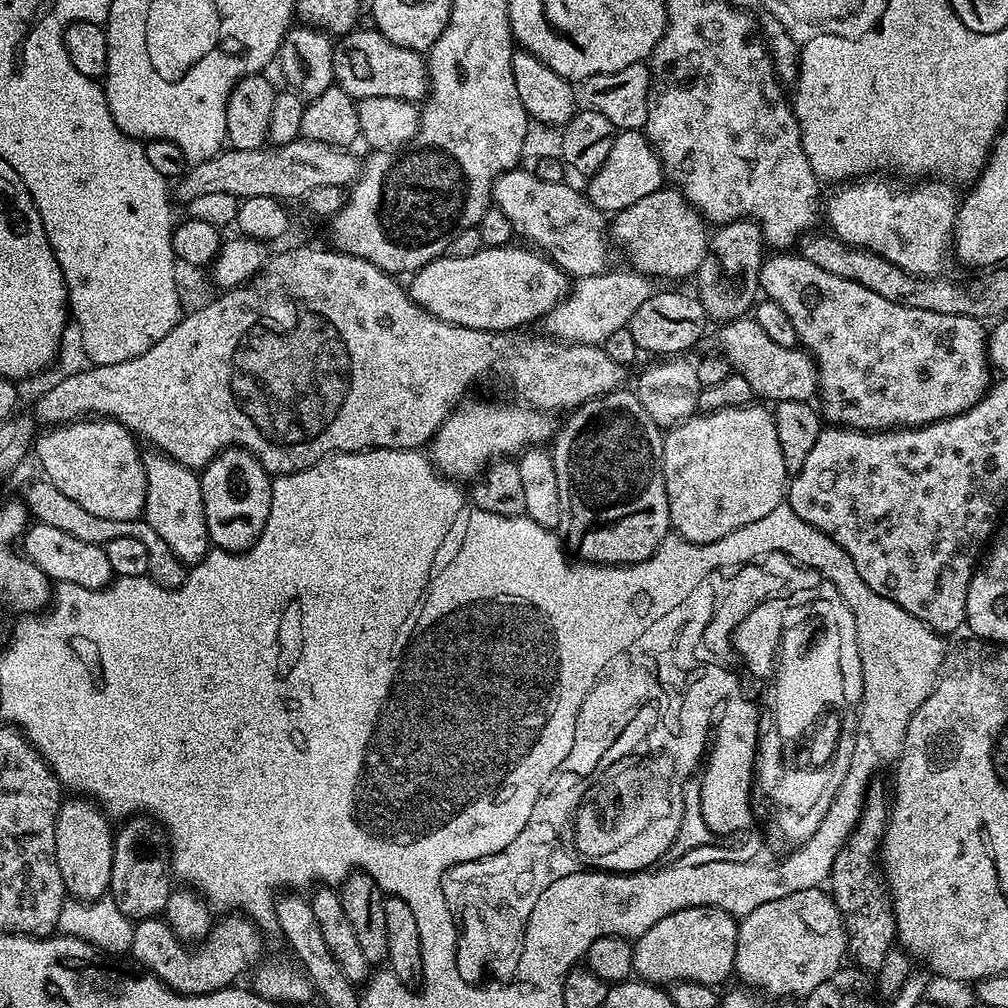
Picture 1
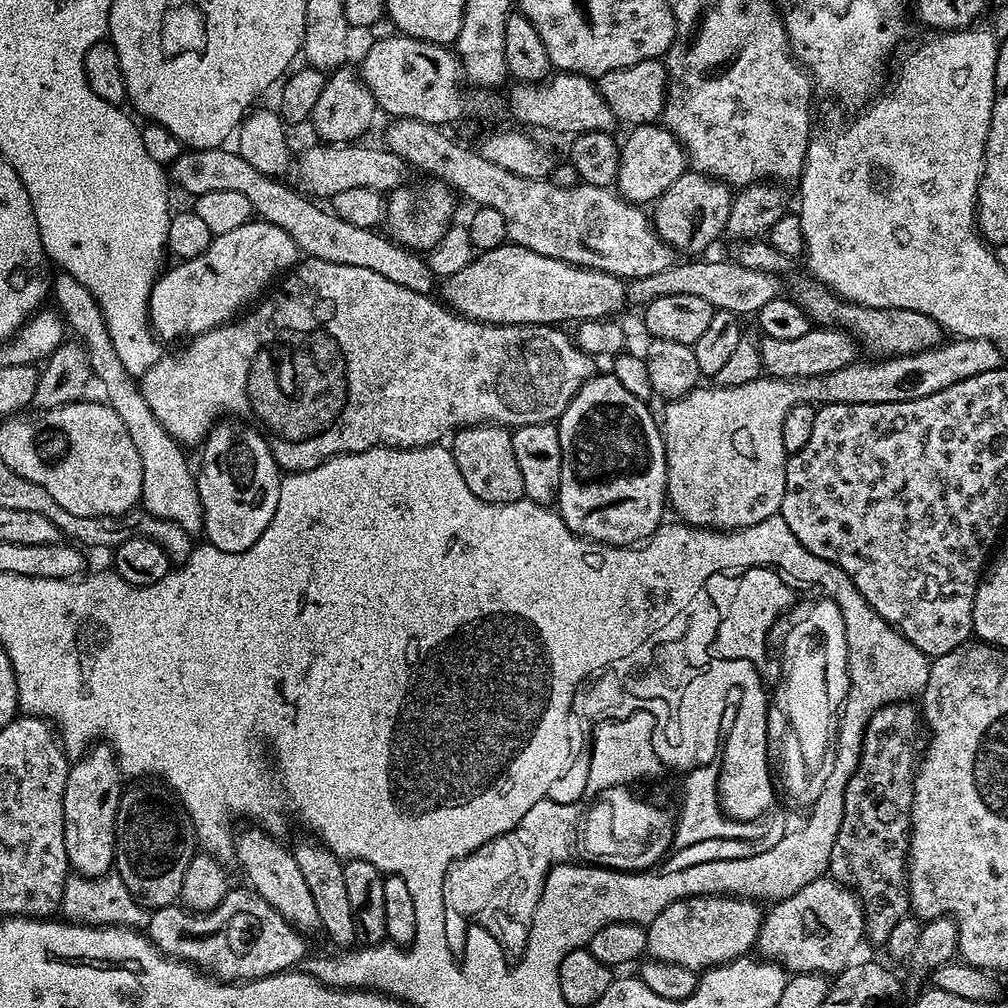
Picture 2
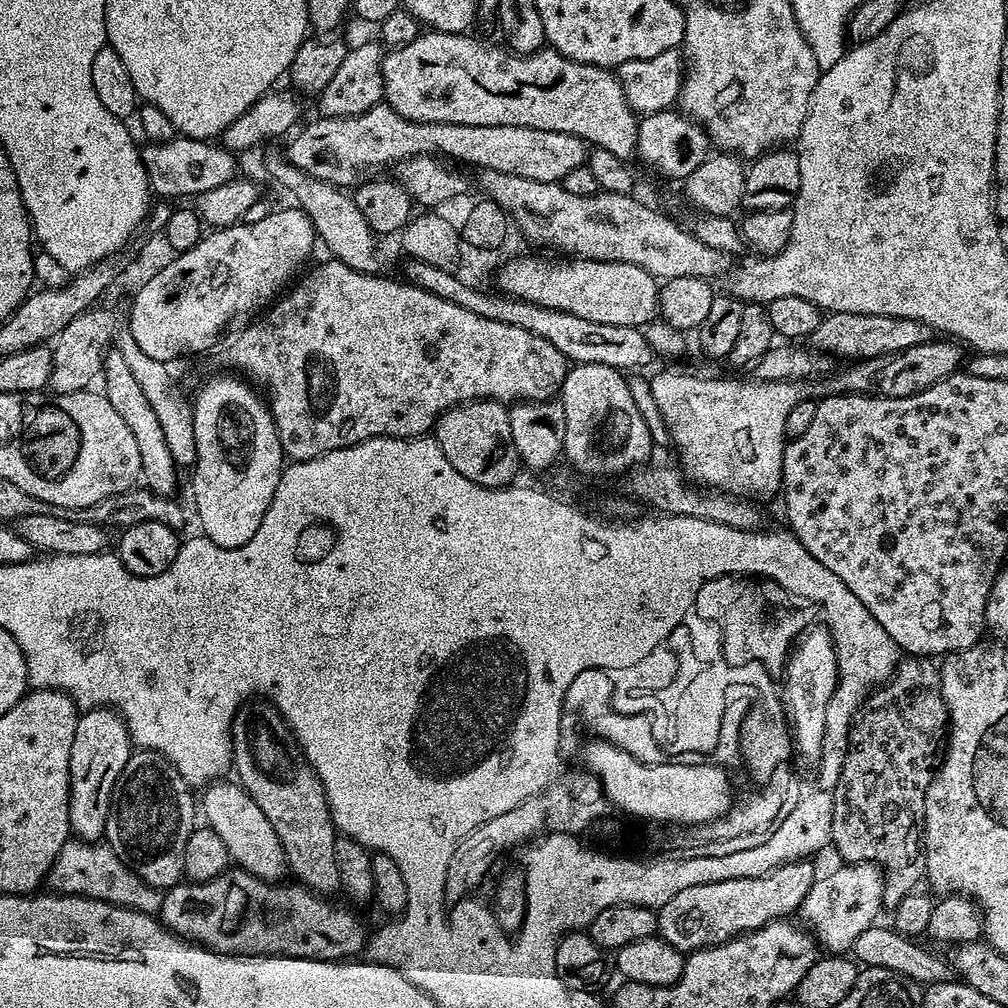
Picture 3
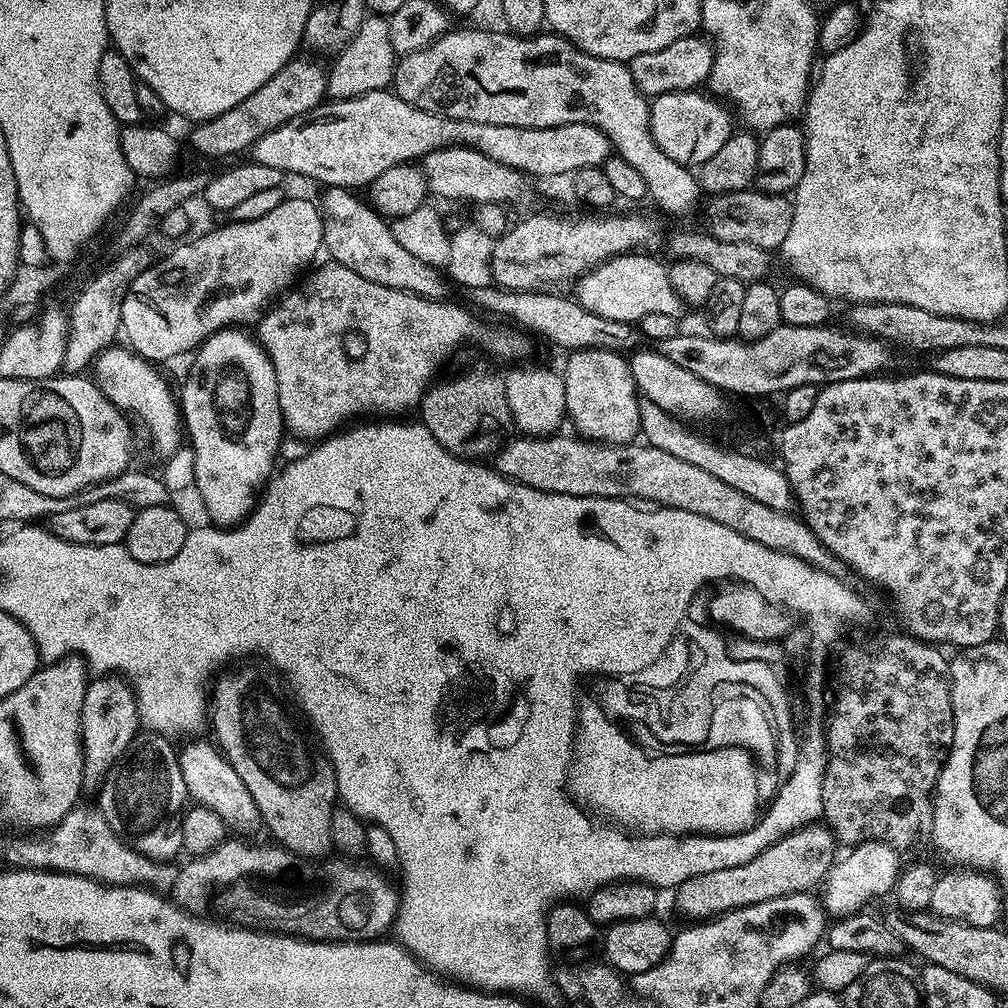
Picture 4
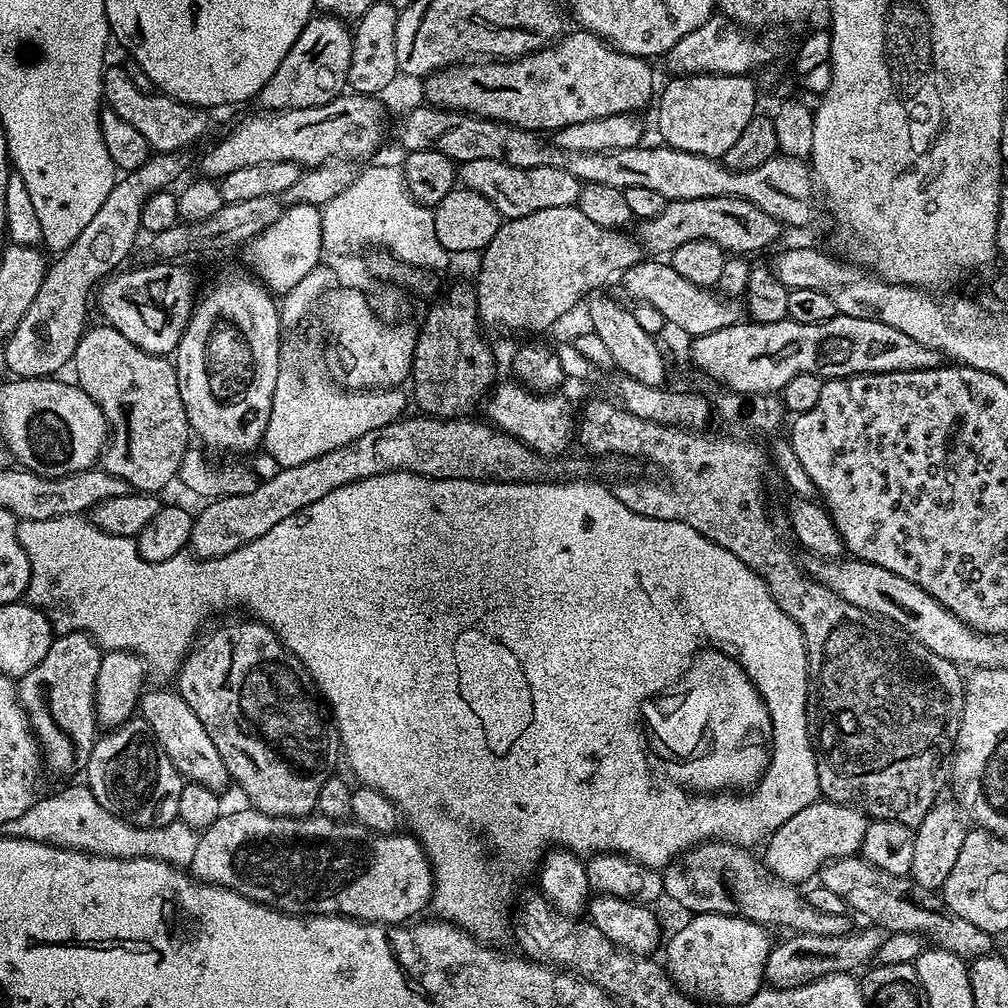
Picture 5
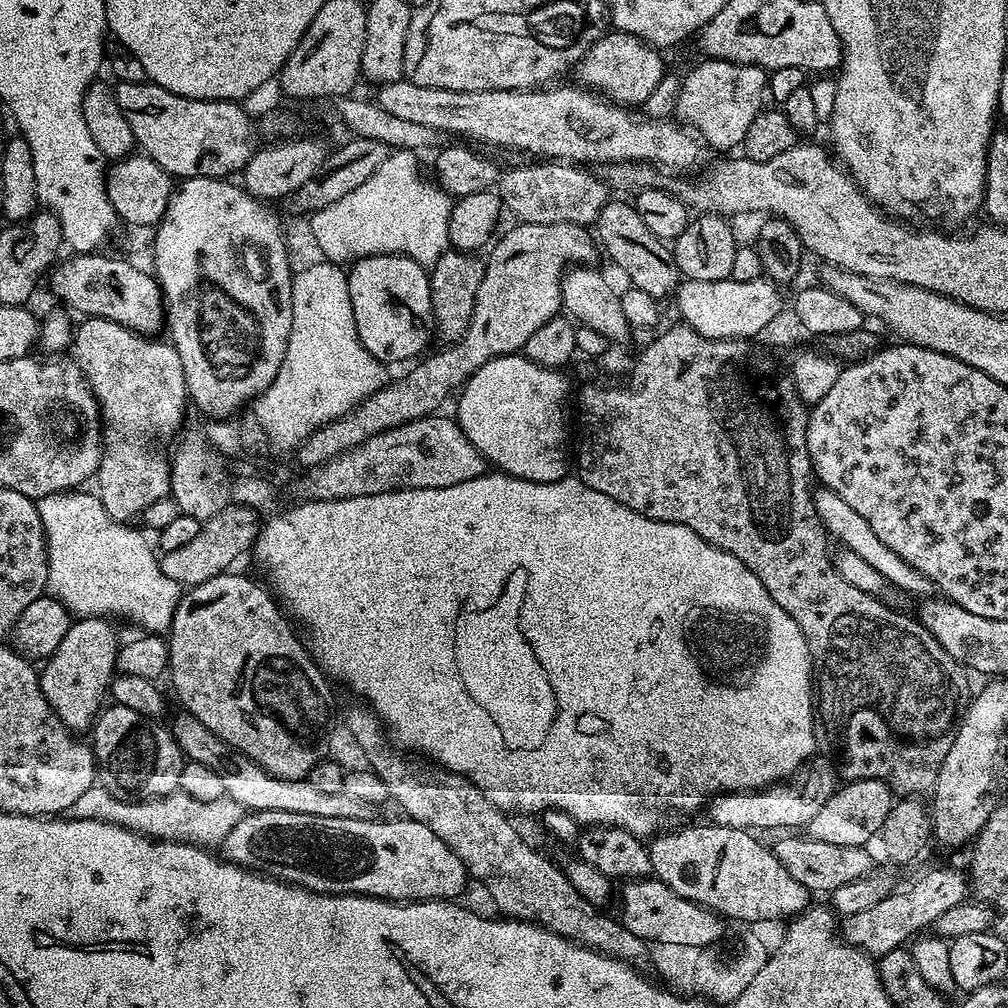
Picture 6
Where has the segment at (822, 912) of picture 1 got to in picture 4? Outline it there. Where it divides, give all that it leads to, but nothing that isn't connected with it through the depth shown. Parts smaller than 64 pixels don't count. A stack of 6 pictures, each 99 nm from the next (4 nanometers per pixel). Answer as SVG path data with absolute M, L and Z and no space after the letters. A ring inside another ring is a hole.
M868 840L847 849L848 857L837 859L823 881L822 903L829 917L839 918L859 912L875 896L884 896L893 891L902 867L901 853L881 840Z

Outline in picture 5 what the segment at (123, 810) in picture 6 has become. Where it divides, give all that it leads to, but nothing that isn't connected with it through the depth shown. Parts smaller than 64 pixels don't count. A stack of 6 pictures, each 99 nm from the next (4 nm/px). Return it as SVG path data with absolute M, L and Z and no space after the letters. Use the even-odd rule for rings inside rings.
M86 786L64 788L54 796L46 797L45 800L44 797L37 799L36 803L30 806L30 810L26 810L26 814L18 814L18 818L2 825L2 832L3 835L15 836L18 840L52 844L55 848L73 848L76 852L89 852L91 856L108 856L119 860L150 858L177 866L191 865L198 839L197 829L183 822L168 824L165 828L139 828L133 824L127 824L125 820L110 814L110 810L104 809L102 802L98 802L98 798L94 798L94 794Z

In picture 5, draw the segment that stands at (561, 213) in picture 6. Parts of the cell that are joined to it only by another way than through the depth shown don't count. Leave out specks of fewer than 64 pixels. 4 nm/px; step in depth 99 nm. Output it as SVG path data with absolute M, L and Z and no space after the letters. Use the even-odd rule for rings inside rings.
M488 158L459 165L458 180L463 187L476 191L497 208L501 216L510 220L534 214L538 210L551 210L554 206L573 206L580 197L582 181L561 168L534 166L519 168Z

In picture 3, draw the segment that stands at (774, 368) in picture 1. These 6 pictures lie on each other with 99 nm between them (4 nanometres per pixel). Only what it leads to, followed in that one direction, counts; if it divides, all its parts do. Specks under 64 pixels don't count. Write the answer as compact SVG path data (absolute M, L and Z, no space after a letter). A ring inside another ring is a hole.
M830 312L818 322L818 330L810 337L810 344L819 353L836 358L842 356L846 362L869 360L875 356L910 350L910 346L924 344L933 339L933 329L920 320L901 316L867 316L853 312Z

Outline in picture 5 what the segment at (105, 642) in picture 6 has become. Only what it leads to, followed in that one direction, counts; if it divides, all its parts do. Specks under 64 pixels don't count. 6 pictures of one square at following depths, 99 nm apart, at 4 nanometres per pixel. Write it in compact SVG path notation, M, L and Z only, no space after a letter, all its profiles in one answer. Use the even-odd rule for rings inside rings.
M66 632L52 641L46 658L18 680L18 695L29 725L38 730L42 756L52 768L68 772L81 767L98 739L96 679L102 649L87 632Z

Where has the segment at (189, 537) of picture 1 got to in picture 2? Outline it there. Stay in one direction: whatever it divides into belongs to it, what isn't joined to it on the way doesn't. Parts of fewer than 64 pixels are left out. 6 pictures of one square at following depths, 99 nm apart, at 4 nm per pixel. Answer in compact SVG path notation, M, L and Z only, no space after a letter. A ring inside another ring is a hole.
M61 271L60 277L55 277L52 288L53 295L60 302L58 311L65 323L81 336L82 347L87 352L91 375L96 380L100 379L108 387L106 403L122 418L128 433L134 438L134 444L138 446L142 466L144 470L144 482L142 486L142 508L149 516L166 518L189 534L197 534L205 531L204 507L200 501L200 485L197 473L188 465L184 457L185 449L180 441L160 425L158 418L154 418L154 410L146 402L139 387L128 385L130 373L122 366L122 358L118 358L114 350L114 342L110 342L109 331L106 330L106 322L94 294L82 286L69 272Z

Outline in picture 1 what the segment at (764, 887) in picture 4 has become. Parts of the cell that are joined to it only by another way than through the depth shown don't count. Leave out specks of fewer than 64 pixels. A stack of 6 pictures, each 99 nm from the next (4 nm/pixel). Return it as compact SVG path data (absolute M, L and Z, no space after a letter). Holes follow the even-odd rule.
M690 906L678 910L674 914L666 914L650 930L646 930L641 936L635 937L632 953L633 973L639 979L657 986L675 984L677 980L689 980L699 984L711 984L720 986L720 983L729 975L733 975L736 963L736 943L738 942L738 920L726 910L714 906Z

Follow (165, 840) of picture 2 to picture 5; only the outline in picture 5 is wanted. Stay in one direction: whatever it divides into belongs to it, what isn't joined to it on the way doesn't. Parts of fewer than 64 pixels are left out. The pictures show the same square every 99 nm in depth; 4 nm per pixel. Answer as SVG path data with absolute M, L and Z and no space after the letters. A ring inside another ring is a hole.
M133 718L120 728L105 731L92 748L86 761L87 767L86 787L94 794L94 798L98 798L98 802L102 802L103 808L110 810L110 814L114 814L118 819L139 828L165 828L168 824L177 823L186 781L177 770L176 761L168 757L167 747L156 739L155 732L145 720Z

